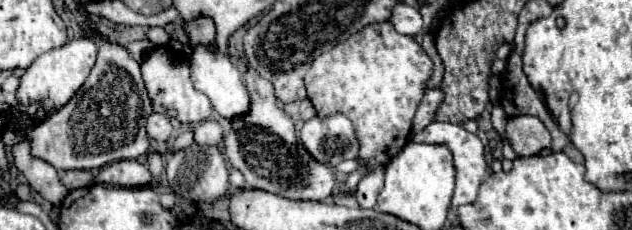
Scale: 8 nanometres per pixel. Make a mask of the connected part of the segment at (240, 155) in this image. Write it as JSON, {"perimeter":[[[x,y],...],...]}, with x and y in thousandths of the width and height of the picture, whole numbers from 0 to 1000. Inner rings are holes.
{"perimeter":[[[400,296],[388,330],[397,409],[397,478],[391,504],[366,530],[366,574],[356,591],[356,670],[369,730],[381,739],[394,817],[410,817],[464,870],[521,870],[536,835],[536,791],[521,722],[502,704],[467,600],[460,513],[438,470],[429,357],[413,339]]]}

